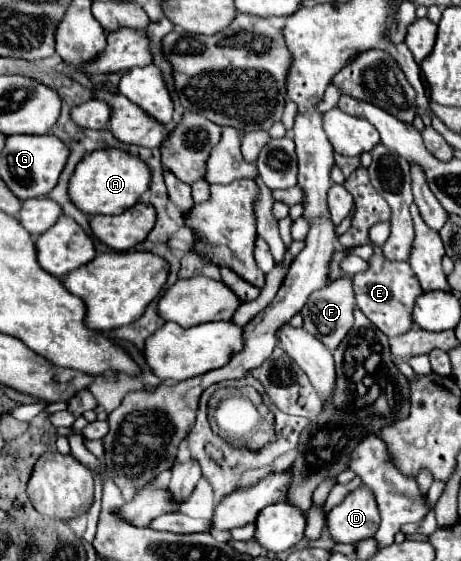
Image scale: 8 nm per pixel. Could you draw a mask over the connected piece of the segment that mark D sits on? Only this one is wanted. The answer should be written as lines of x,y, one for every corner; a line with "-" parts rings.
358,487
326,515
326,529
334,543
358,543
376,533
380,511
368,487

